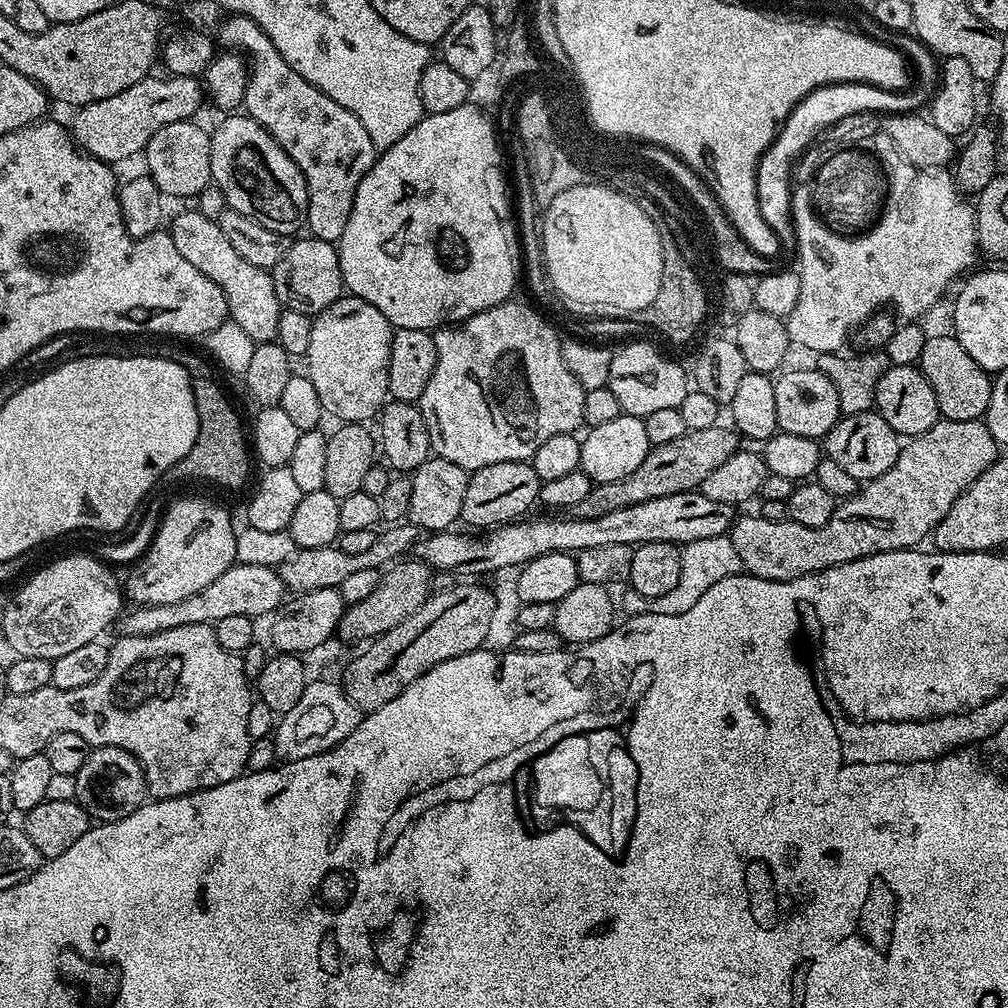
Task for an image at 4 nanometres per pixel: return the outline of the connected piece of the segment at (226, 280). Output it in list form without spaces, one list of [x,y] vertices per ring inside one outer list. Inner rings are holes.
[[[200,211],[178,213],[172,220],[170,235],[174,246],[178,246],[182,258],[186,258],[190,266],[198,266],[198,270],[202,270],[202,274],[206,274],[210,282],[218,282],[218,286],[226,294],[231,323],[242,326],[242,330],[246,330],[246,334],[250,334],[250,338],[257,344],[273,343],[278,334],[282,305],[274,290],[271,271],[246,262],[246,258],[242,258],[242,254],[234,250],[234,245],[227,240],[226,234],[222,234],[219,223],[204,217]]]

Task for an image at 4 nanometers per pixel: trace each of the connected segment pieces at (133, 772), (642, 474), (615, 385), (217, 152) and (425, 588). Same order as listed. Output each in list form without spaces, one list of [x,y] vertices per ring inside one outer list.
[[[92,748],[82,770],[78,770],[75,777],[75,801],[83,806],[89,817],[97,821],[121,820],[134,814],[134,810],[138,810],[146,803],[148,783],[144,781],[142,766],[130,753],[121,748]]]
[[[717,426],[706,430],[687,431],[682,434],[682,438],[674,438],[674,442],[655,445],[646,454],[646,462],[642,462],[642,466],[638,466],[634,474],[618,482],[593,484],[590,494],[586,494],[586,498],[581,498],[570,510],[571,519],[602,518],[602,514],[610,514],[610,510],[646,502],[650,498],[666,498],[666,494],[697,491],[702,481],[738,450],[737,433],[731,427],[728,428]]]
[[[628,344],[612,353],[607,387],[618,398],[623,415],[643,418],[654,414],[654,410],[680,409],[682,398],[690,391],[690,376],[658,349],[648,344]]]
[[[228,114],[210,135],[212,183],[221,188],[231,211],[254,218],[266,230],[296,234],[308,219],[308,191],[302,170],[278,146],[278,142],[258,121],[247,114]]]
[[[404,558],[391,566],[385,567],[380,574],[378,586],[362,602],[345,607],[344,616],[338,629],[339,639],[364,640],[371,642],[376,637],[392,632],[394,626],[406,622],[414,610],[418,610],[430,595],[430,569],[419,558]]]

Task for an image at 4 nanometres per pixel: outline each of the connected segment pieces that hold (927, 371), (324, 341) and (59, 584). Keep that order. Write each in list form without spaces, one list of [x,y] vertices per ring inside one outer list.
[[[929,335],[926,346],[922,346],[918,367],[926,378],[926,382],[930,382],[930,390],[934,390],[934,398],[938,398],[938,406],[943,419],[957,420],[958,422],[979,420],[985,415],[990,402],[993,377],[985,372],[982,366],[978,366],[978,362],[974,362],[974,358],[970,358],[970,354],[966,354],[966,350],[962,350],[962,342],[958,342],[955,335],[947,335]]]
[[[351,294],[341,296],[313,319],[306,357],[306,375],[310,382],[314,382],[314,390],[318,390],[318,398],[322,398],[322,406],[329,417],[337,416],[337,421],[340,422],[368,422],[371,416],[373,419],[384,407],[389,399],[388,363],[393,331],[382,310]]]
[[[95,555],[64,556],[45,568],[40,568],[16,593],[12,601],[4,608],[4,640],[13,648],[16,656],[46,658],[53,661],[62,658],[69,650],[77,646],[86,646],[86,642],[97,639],[107,628],[115,625],[126,604],[121,581],[116,581],[113,570]]]

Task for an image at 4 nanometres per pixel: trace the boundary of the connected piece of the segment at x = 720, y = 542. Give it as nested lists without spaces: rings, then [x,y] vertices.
[[[731,535],[719,536],[718,538],[702,538],[699,542],[690,542],[683,545],[680,550],[682,558],[682,575],[678,577],[678,583],[674,585],[674,590],[670,594],[662,594],[658,598],[646,598],[637,592],[625,591],[624,597],[619,597],[618,608],[625,617],[641,616],[649,612],[650,614],[686,614],[714,582],[722,582],[722,578],[741,575],[742,569],[740,559],[734,550],[734,542]]]

